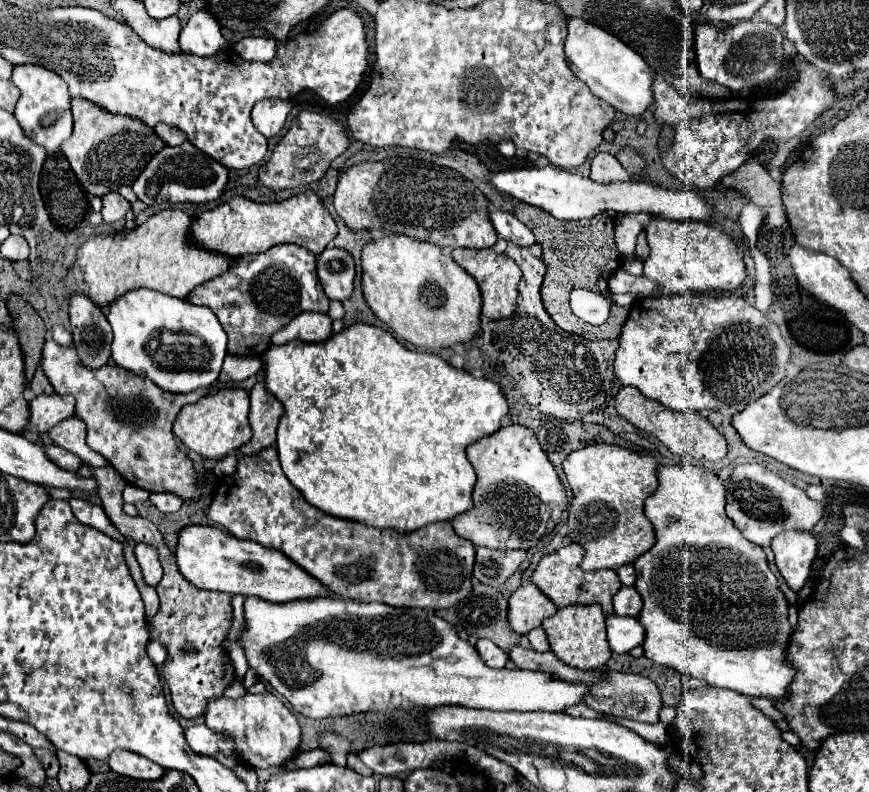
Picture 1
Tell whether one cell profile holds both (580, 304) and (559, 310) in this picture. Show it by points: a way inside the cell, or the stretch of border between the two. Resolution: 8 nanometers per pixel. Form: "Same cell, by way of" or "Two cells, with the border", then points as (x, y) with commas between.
Two cells, with the border (606, 295), (587, 290), (583, 287), (573, 290), (570, 295), (571, 310), (581, 320), (598, 326)

